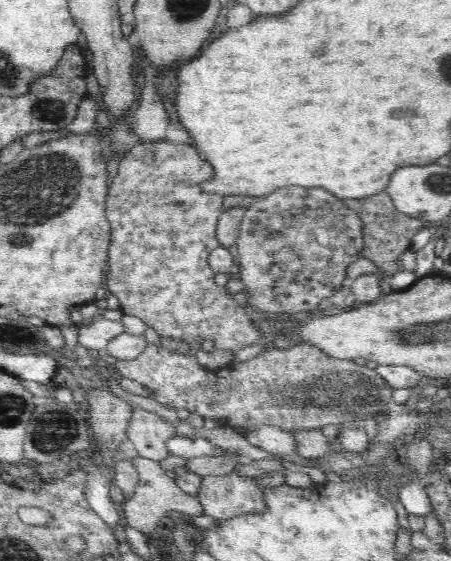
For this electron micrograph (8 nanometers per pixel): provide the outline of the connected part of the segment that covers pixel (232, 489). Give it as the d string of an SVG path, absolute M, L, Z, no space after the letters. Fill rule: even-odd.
M235 473L229 475L207 475L203 477L197 496L201 507L203 507L203 515L217 521L225 521L245 516L245 514L265 513L268 509L267 490L269 490L268 486L260 486L258 480L251 478L251 476L239 476Z

